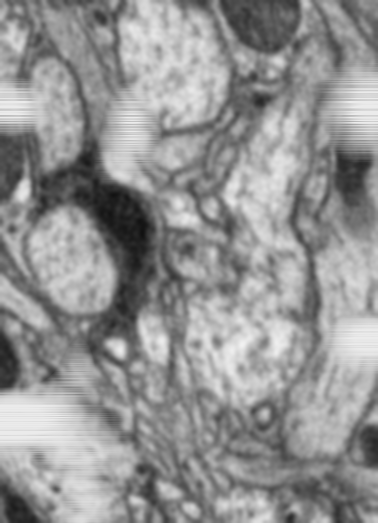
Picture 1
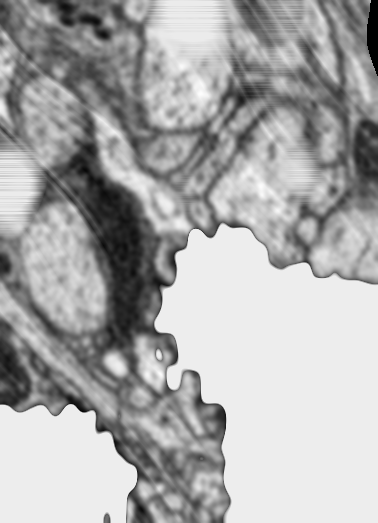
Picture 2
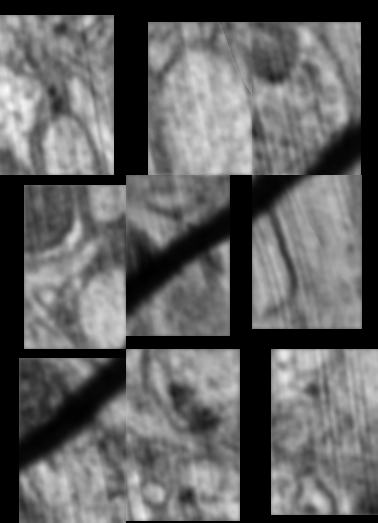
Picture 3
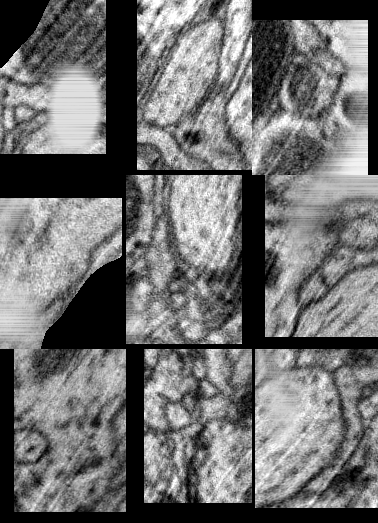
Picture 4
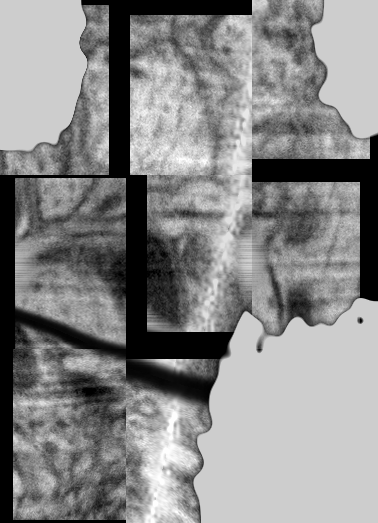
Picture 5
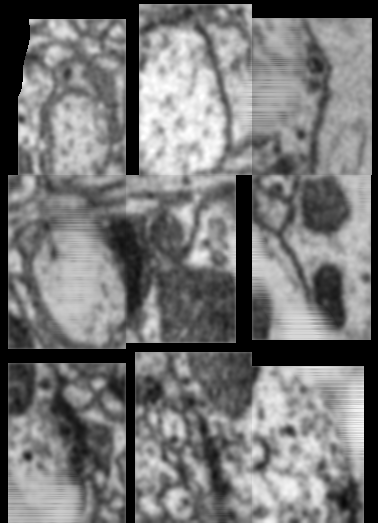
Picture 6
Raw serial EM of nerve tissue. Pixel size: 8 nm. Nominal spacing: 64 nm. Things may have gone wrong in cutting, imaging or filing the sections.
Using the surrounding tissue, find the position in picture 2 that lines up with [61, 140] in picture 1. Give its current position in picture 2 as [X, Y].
[55, 141]

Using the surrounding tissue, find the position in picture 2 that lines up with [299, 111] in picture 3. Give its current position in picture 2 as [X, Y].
[298, 72]

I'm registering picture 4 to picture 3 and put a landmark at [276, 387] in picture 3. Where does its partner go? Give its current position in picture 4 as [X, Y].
[56, 401]

